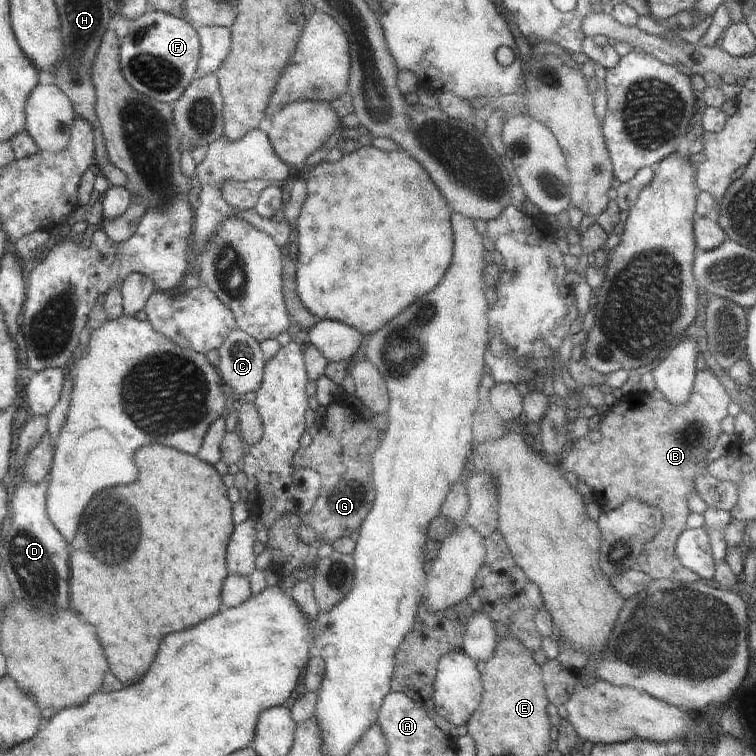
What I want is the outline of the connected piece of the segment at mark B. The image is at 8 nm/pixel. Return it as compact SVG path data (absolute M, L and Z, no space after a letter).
M700 355L697 358L696 363L696 376L695 381L693 382L693 387L690 393L690 396L687 398L685 403L682 403L681 406L678 405L675 407L672 403L668 402L658 389L654 389L651 393L646 393L644 395L635 395L632 398L618 397L614 402L614 407L610 410L610 414L604 418L600 424L600 434L602 434L602 439L599 442L592 442L588 437L580 439L571 439L569 443L569 452L564 456L561 461L561 464L564 469L571 471L577 475L580 481L586 483L592 489L597 502L602 512L608 512L611 510L616 510L622 506L623 502L626 502L631 498L638 498L640 502L646 503L647 505L657 508L663 519L661 520L660 528L657 530L657 533L649 540L645 542L644 548L642 549L638 569L644 571L646 574L649 574L654 579L668 579L671 581L682 581L685 583L696 582L699 576L696 573L693 573L691 570L688 570L685 566L682 566L682 563L678 560L676 553L676 544L680 540L680 536L686 530L686 519L691 513L688 508L688 496L694 494L697 490L694 481L696 477L700 475L710 475L708 472L713 470L713 466L718 460L713 461L712 463L706 462L706 458L710 458L710 450L714 450L714 446L718 446L718 438L722 438L722 422L726 422L726 418L730 418L730 412L728 412L728 405L733 401L733 398L729 395L724 385L718 381L716 375L713 371L709 371L708 365L704 364L704 359Z

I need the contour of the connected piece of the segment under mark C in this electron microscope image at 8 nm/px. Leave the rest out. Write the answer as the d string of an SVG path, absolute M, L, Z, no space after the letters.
M240 329L230 333L219 346L223 381L235 400L245 394L257 392L263 381L263 372L268 360L263 355L260 343Z

